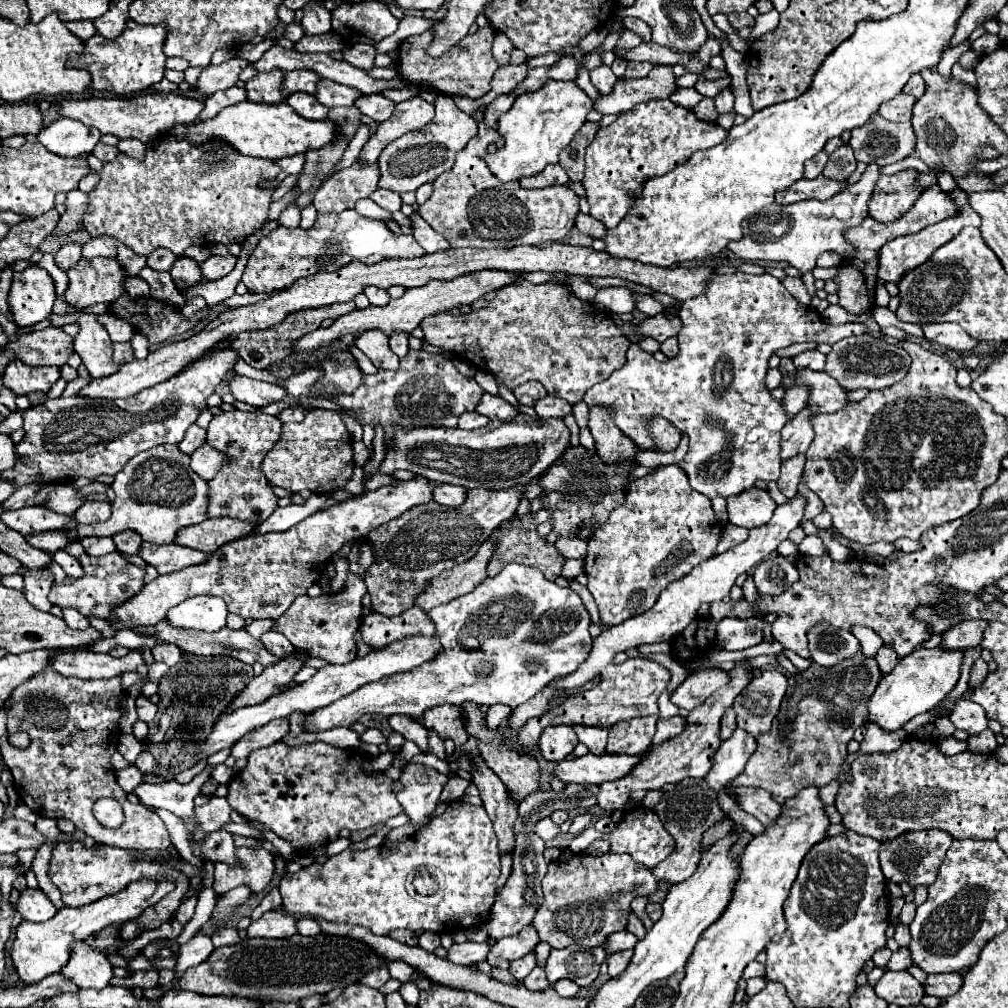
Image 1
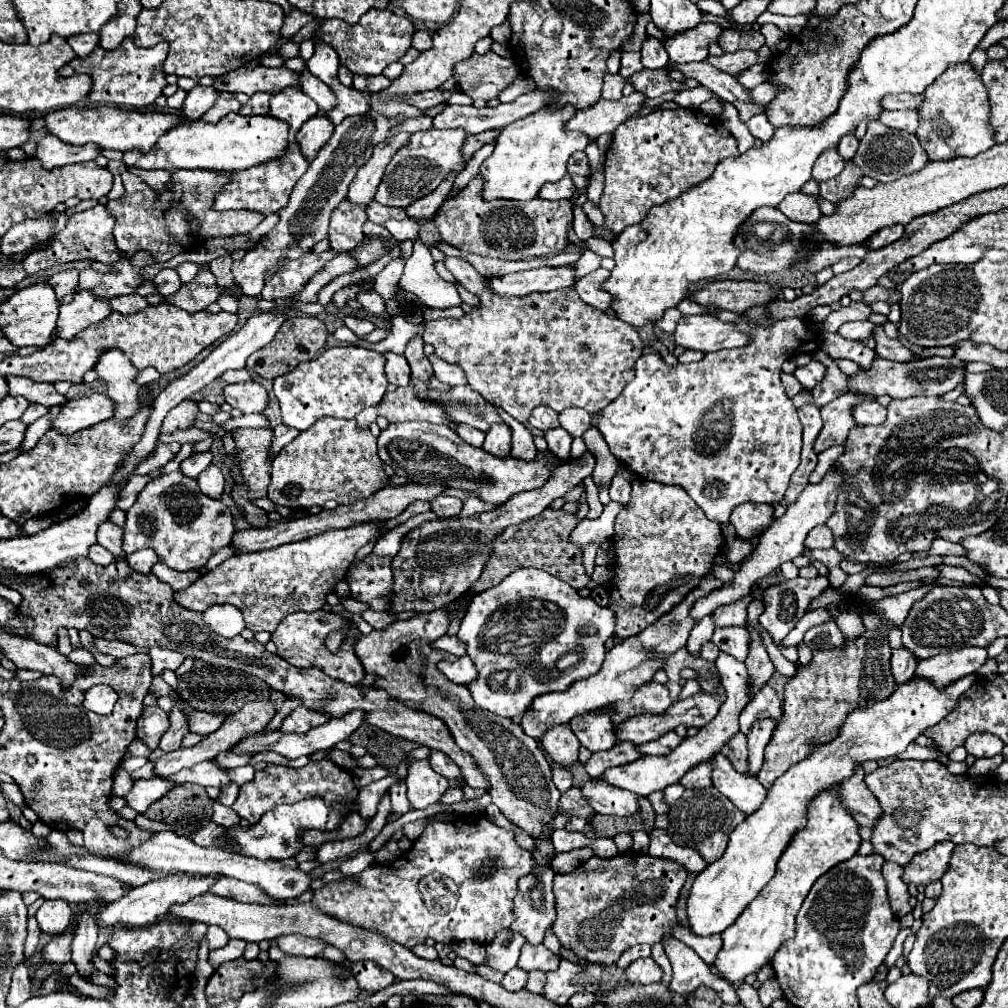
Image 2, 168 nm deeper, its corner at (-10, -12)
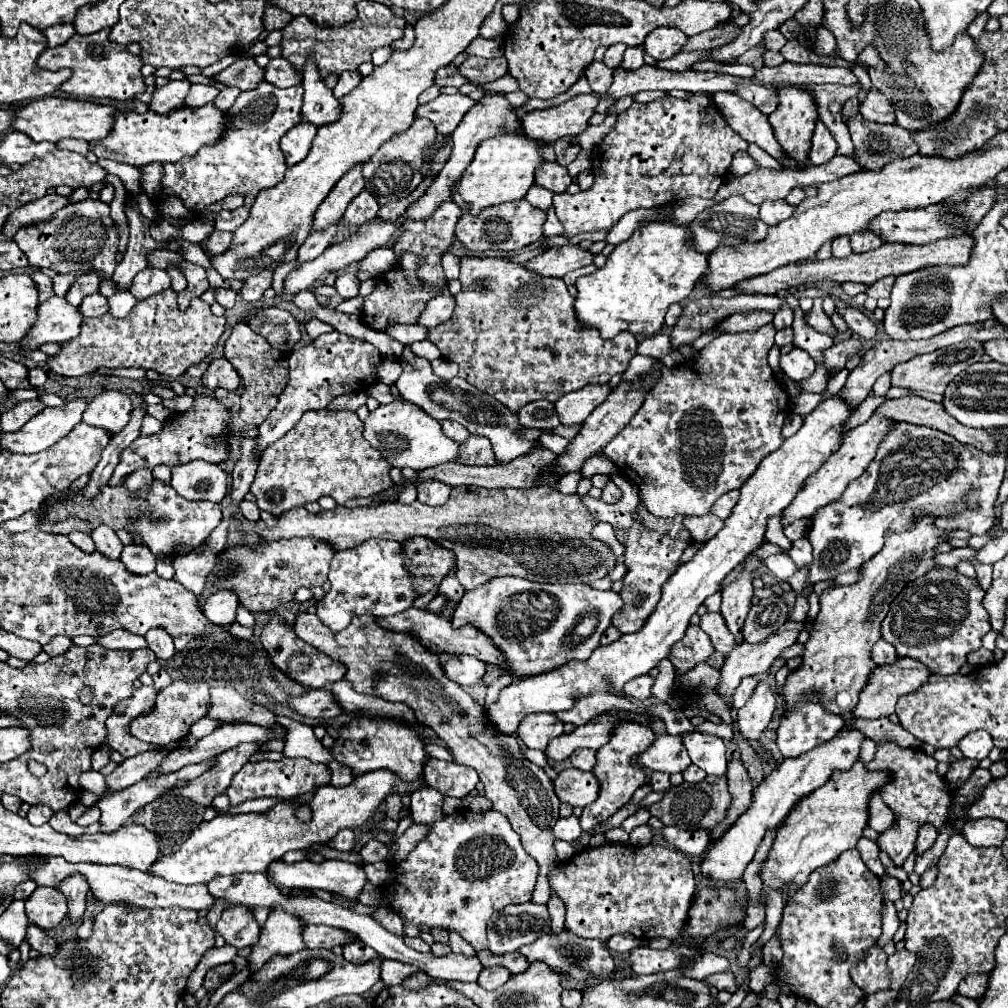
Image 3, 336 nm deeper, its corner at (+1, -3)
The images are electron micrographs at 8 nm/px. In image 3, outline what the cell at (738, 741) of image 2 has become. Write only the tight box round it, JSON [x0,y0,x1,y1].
[710,758,752,842]

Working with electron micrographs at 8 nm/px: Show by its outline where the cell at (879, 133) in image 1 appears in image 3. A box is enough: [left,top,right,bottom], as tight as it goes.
[846,114,916,170]

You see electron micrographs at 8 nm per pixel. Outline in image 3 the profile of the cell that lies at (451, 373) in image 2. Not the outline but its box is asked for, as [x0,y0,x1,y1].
[432,358,458,380]

